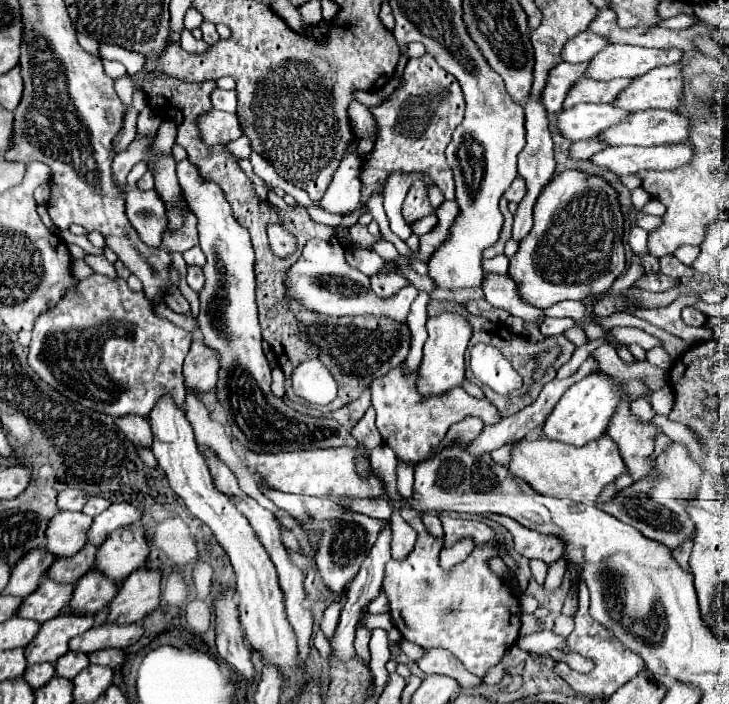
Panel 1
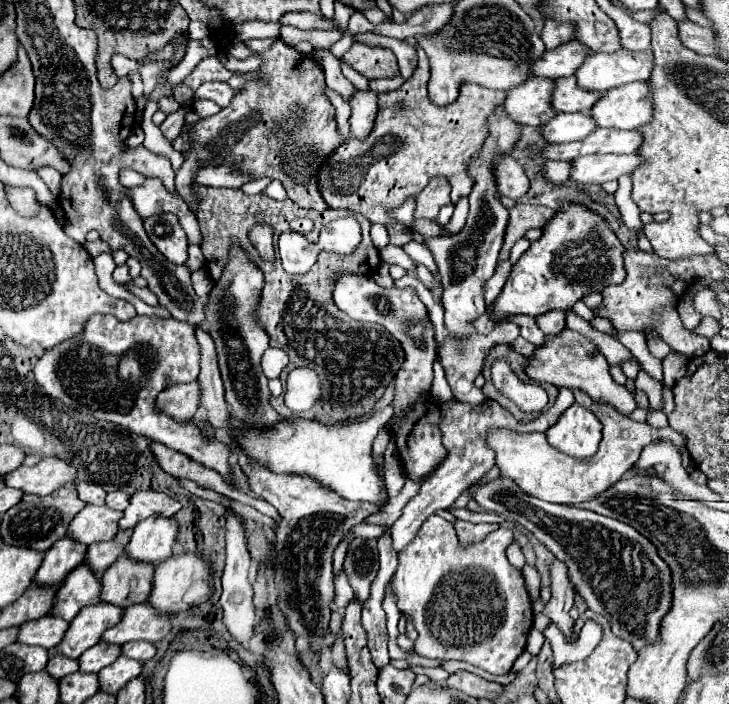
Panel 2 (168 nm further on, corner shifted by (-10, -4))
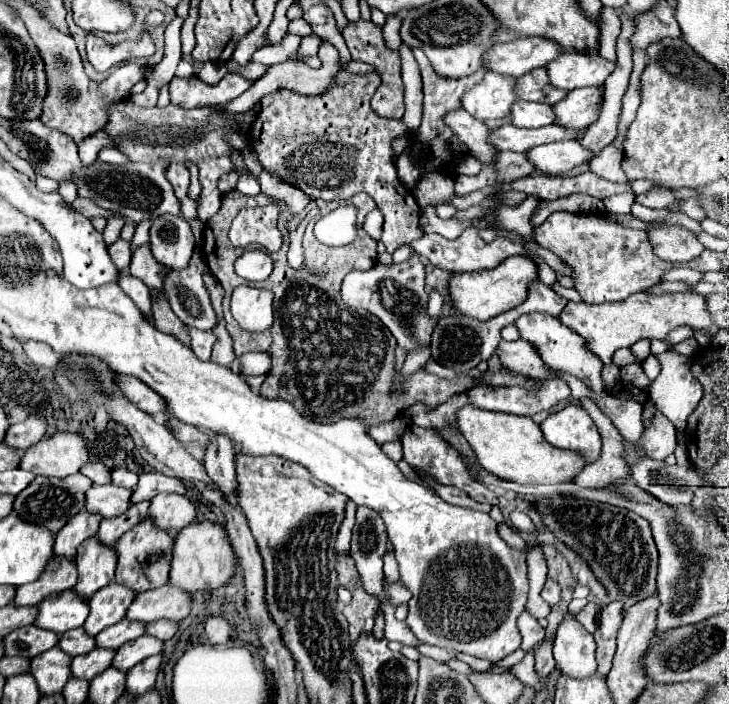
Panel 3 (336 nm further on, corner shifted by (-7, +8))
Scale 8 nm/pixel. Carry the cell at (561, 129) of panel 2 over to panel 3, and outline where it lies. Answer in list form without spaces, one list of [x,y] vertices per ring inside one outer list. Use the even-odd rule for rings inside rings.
[[[517,100],[511,108],[509,120],[517,128],[541,128],[541,126],[553,124],[555,116],[553,116],[553,110],[549,104]]]

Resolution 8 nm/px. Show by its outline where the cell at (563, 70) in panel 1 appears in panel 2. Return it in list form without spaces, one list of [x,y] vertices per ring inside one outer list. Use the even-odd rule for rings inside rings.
[[[536,76],[528,78],[522,86],[512,88],[506,96],[504,108],[506,114],[518,124],[526,126],[542,126],[552,120],[552,104],[548,104],[548,96],[552,96],[554,80],[536,80]]]

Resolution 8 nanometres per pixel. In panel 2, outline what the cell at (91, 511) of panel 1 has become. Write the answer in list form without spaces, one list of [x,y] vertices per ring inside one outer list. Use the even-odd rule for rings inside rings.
[[[114,490],[114,492],[110,492],[106,496],[106,506],[108,508],[116,508],[116,510],[124,510],[128,506],[128,498],[130,498],[128,494],[124,494],[120,490]]]

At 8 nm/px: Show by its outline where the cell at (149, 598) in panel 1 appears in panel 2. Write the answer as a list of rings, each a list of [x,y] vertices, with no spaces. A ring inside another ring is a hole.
[[[178,554],[172,556],[160,564],[156,564],[154,568],[154,578],[152,578],[152,592],[146,600],[146,604],[154,606],[156,612],[160,614],[168,614],[174,616],[182,610],[188,610],[200,602],[206,602],[210,598],[210,594],[214,592],[212,582],[210,582],[210,568],[208,564],[198,558],[196,554]]]

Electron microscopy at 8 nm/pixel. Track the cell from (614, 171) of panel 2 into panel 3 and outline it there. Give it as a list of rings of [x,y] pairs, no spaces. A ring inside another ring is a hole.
[[[561,140],[561,142],[541,144],[537,148],[531,148],[525,154],[525,158],[535,166],[535,170],[557,176],[583,162],[589,162],[591,152],[585,150],[577,140],[565,140],[565,142]]]

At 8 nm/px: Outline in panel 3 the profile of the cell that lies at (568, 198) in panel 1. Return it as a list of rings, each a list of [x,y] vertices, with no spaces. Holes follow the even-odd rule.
[[[511,256],[493,270],[451,276],[449,284],[447,284],[449,296],[451,296],[451,308],[457,314],[473,316],[475,320],[481,320],[481,322],[491,320],[497,314],[503,314],[503,312],[523,304],[525,296],[529,292],[529,282],[533,278],[537,278],[537,266],[529,256]]]

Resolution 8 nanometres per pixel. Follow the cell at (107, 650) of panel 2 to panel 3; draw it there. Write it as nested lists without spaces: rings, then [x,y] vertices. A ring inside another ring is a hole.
[[[123,618],[121,622],[105,628],[101,634],[97,634],[95,640],[97,640],[97,646],[101,646],[101,648],[121,648],[125,642],[135,640],[141,634],[145,634],[145,624]]]

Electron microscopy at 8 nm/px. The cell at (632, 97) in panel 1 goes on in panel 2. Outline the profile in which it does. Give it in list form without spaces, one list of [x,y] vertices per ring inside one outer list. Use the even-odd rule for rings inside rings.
[[[632,82],[612,88],[600,98],[590,116],[598,126],[634,130],[652,122],[652,92],[648,82]]]

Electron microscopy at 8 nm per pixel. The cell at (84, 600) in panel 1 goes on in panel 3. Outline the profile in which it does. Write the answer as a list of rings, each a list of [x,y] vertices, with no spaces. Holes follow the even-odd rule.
[[[145,518],[141,524],[133,526],[129,532],[125,532],[121,536],[121,540],[115,546],[117,554],[119,554],[115,580],[119,584],[133,588],[135,592],[145,592],[151,588],[165,586],[169,582],[169,564],[173,558],[173,540],[175,540],[175,534],[169,534],[169,532],[157,528],[153,524],[153,518]]]

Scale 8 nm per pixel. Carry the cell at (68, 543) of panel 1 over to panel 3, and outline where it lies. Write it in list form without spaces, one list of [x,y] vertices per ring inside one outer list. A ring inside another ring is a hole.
[[[95,484],[87,490],[85,508],[89,512],[103,514],[103,518],[119,516],[133,504],[131,494],[133,494],[131,488],[117,488],[115,484],[103,484],[103,486]]]

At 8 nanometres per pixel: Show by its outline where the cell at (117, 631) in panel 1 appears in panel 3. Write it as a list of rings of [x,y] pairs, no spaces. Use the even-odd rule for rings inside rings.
[[[165,584],[155,590],[147,590],[137,594],[133,604],[127,610],[129,620],[153,622],[153,620],[175,620],[181,622],[191,612],[191,594],[181,588],[171,588]]]

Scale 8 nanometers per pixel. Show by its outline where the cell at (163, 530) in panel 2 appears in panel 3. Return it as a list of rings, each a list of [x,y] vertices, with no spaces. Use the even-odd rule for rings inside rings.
[[[163,492],[151,500],[149,516],[155,518],[155,524],[159,528],[177,534],[179,530],[183,530],[195,520],[197,512],[195,512],[195,504],[187,496]]]

